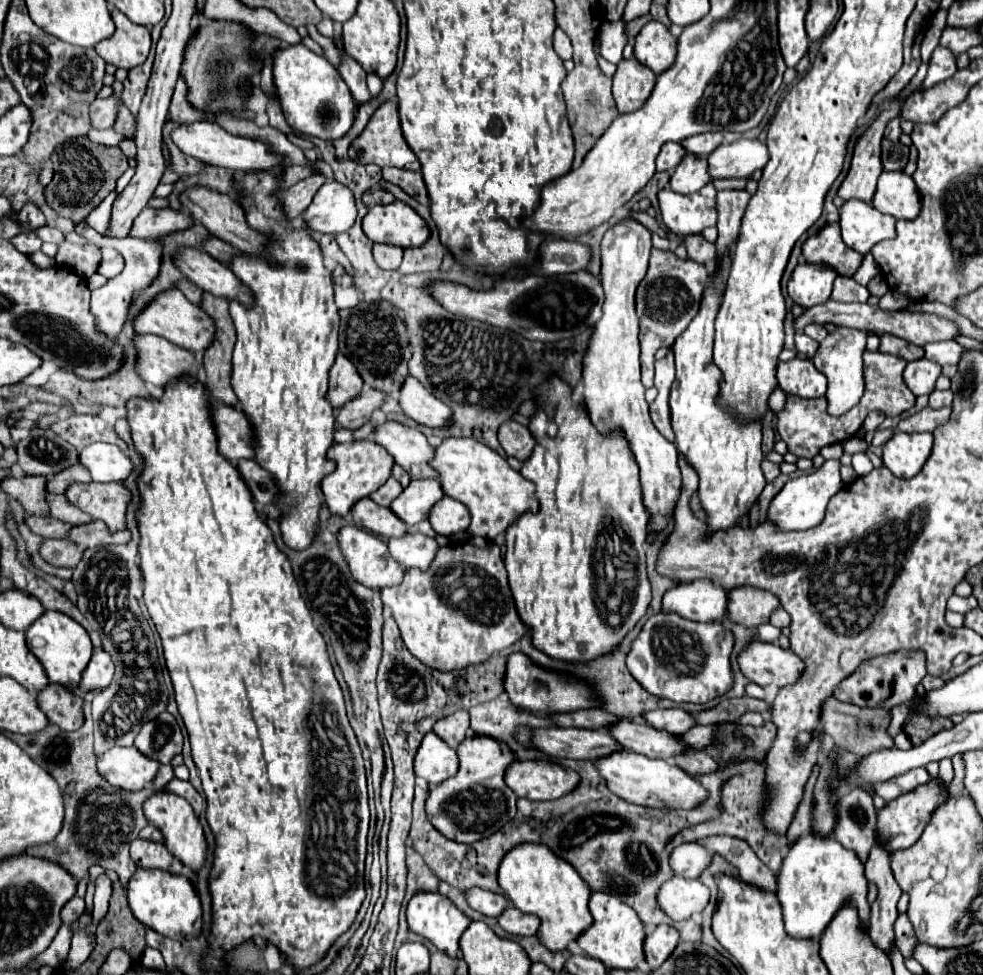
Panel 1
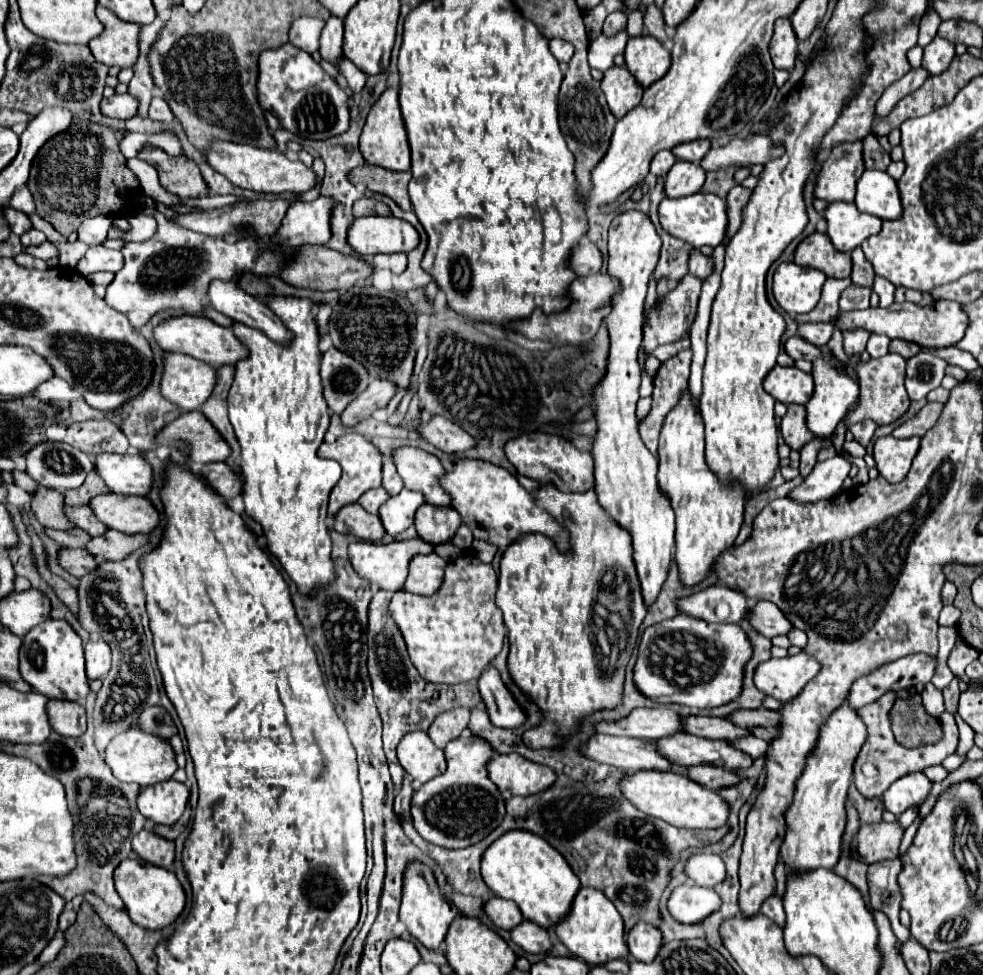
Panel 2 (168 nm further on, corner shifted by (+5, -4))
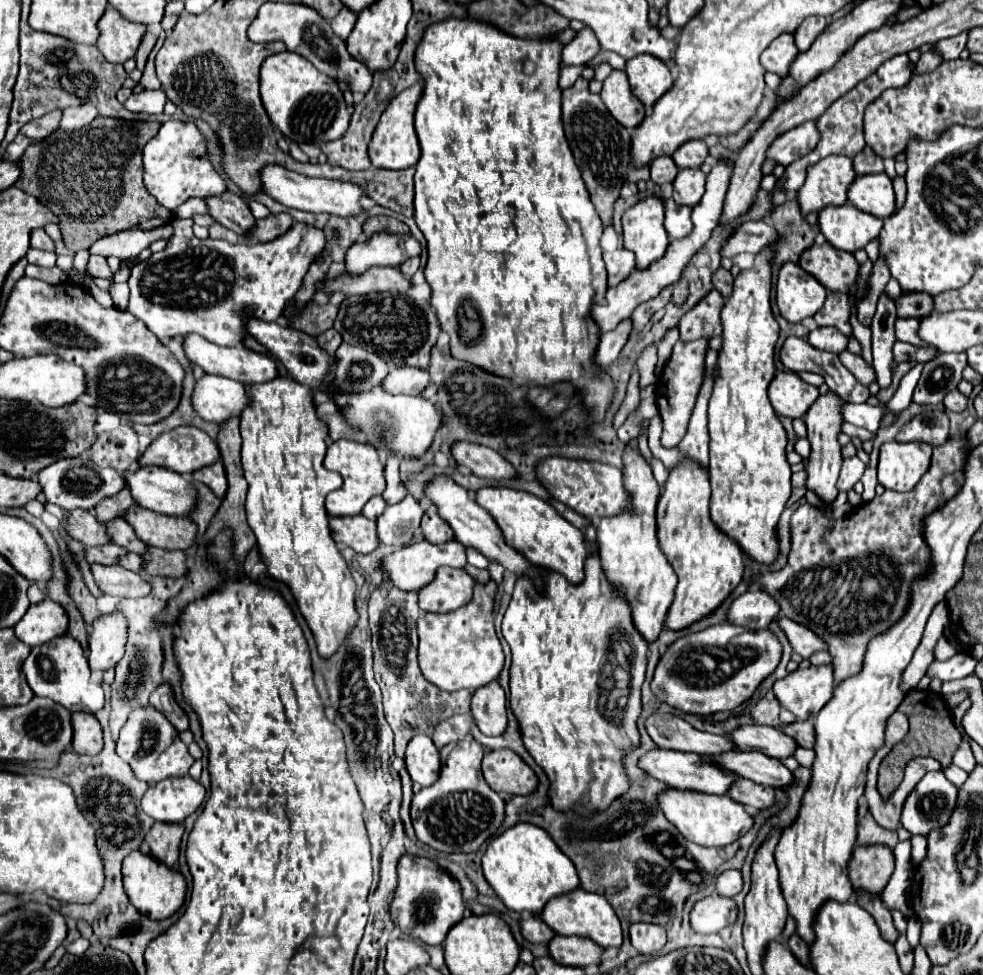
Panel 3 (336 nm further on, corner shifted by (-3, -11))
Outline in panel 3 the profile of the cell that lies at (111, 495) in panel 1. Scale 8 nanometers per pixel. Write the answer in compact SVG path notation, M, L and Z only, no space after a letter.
M132 505L124 511L124 521L134 529L136 537L146 545L160 549L186 549L194 543L196 525L188 517L170 517Z

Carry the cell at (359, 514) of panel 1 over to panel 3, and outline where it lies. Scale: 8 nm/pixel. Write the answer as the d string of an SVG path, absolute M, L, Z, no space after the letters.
M364 515L334 517L330 519L330 531L336 543L344 543L358 553L372 553L380 545L376 523Z

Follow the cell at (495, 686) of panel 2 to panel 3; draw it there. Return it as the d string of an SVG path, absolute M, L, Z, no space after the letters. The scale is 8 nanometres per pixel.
M492 681L474 691L472 717L484 735L500 735L508 727L506 693L498 681Z

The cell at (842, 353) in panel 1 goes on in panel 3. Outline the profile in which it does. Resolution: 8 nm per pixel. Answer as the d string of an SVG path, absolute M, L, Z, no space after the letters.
M828 391L826 395L820 395L812 407L806 411L806 427L808 427L808 441L812 445L812 453L810 453L810 459L808 459L808 465L806 465L806 471L808 471L808 481L806 481L806 487L812 489L822 501L832 501L836 499L838 491L836 491L836 479L838 479L838 473L840 473L840 467L842 467L842 453L840 453L840 443L838 443L838 435L842 433L842 423L844 423L844 417L842 417L842 407L846 405L846 401L834 393L834 391Z

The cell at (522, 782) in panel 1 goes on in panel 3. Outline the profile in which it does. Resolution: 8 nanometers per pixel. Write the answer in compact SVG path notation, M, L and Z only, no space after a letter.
M510 749L490 751L482 761L482 773L488 785L502 795L532 795L538 785L534 771Z

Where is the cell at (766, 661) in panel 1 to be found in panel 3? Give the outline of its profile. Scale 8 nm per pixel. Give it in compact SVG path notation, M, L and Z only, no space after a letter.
M830 665L806 667L788 673L774 683L774 695L784 709L796 715L798 721L816 717L828 703L834 691L834 677Z

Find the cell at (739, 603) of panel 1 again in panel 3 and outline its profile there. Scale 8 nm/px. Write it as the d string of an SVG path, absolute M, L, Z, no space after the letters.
M778 617L776 619L780 629L786 633L792 649L802 655L804 659L808 659L814 651L824 651L824 641L820 641L820 637L816 637L808 627L798 625L796 621L788 619L788 617Z

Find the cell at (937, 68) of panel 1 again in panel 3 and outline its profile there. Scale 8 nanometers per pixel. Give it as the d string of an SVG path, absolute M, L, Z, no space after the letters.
M960 33L956 37L950 37L950 39L936 43L934 49L944 61L950 61L950 59L958 59L958 55L962 53L964 47L966 47L966 33Z

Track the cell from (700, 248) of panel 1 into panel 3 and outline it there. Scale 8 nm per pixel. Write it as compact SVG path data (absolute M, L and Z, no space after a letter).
M722 267L712 273L712 285L722 293L724 299L728 299L728 293L732 293L732 281L734 281L732 273Z

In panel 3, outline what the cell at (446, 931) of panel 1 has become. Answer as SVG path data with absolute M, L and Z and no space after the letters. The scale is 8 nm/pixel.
M402 855L398 861L398 887L390 903L390 913L396 927L416 941L426 945L442 945L450 927L464 919L466 903L462 899L460 883L440 869L432 859Z

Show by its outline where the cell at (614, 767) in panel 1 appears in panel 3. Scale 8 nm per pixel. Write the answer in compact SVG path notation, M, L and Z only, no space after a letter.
M664 789L658 793L658 805L664 817L678 827L678 831L692 843L704 847L724 847L734 843L740 835L744 835L752 827L752 817L744 811L740 803L730 799L728 795L708 795L700 791L682 791L682 789Z

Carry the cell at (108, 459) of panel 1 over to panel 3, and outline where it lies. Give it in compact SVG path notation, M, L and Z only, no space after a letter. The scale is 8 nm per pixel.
M146 465L146 467L138 467L136 471L126 471L124 473L124 481L132 493L132 499L146 509L152 509L156 513L162 515L188 515L196 503L196 491L190 483L190 477L180 475L176 471L164 469L164 467L156 467L156 465Z

